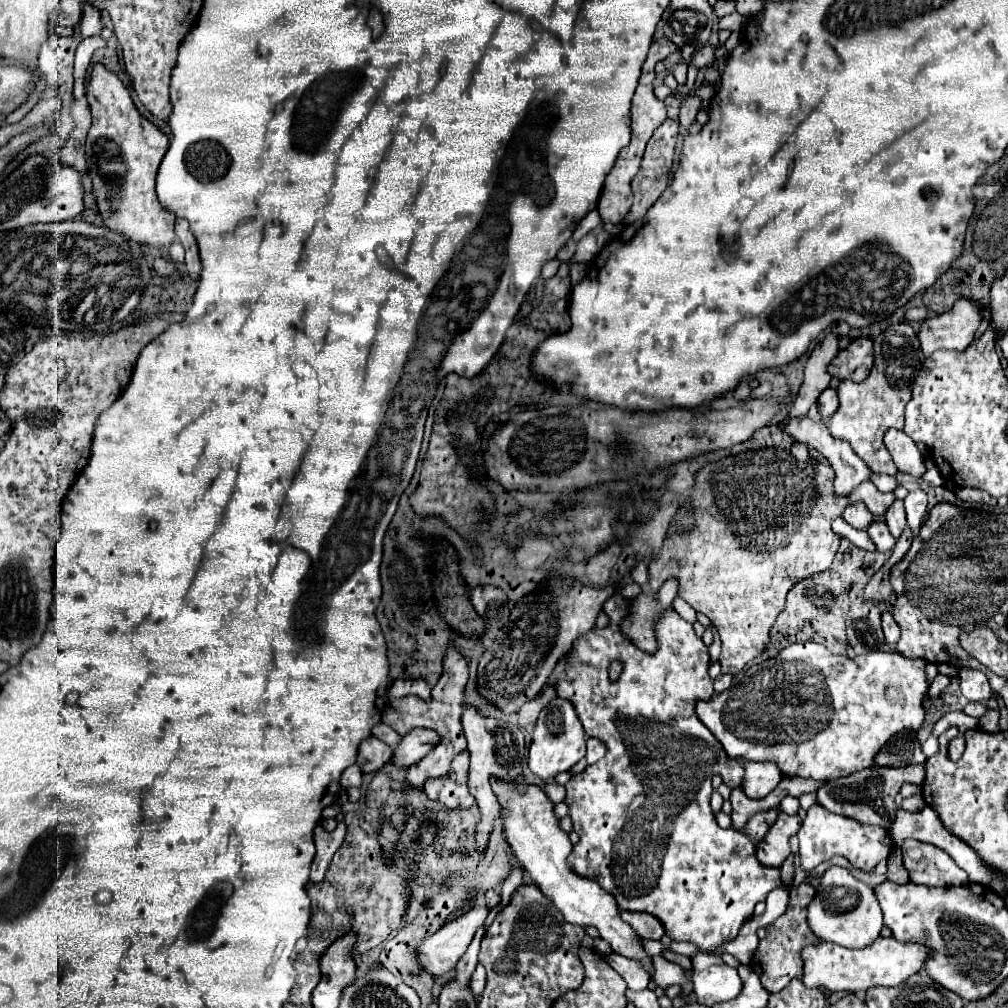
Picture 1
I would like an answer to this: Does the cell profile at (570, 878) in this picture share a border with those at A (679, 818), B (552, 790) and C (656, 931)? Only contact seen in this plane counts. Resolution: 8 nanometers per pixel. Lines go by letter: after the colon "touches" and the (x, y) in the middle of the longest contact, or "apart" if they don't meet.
A: touches (593, 879)
B: touches (548, 796)
C: touches (628, 924)

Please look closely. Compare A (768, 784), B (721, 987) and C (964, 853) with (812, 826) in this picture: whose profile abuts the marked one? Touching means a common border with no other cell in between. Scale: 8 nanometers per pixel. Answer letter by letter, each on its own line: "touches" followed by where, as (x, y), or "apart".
A: apart
B: apart
C: touches (891, 838)

